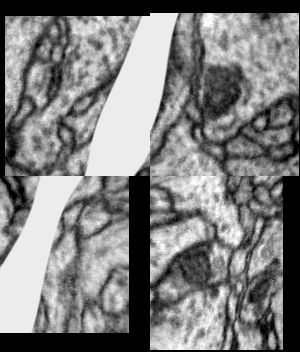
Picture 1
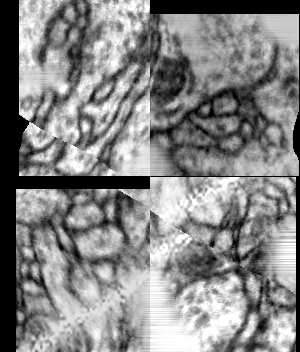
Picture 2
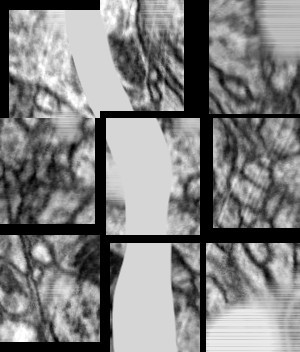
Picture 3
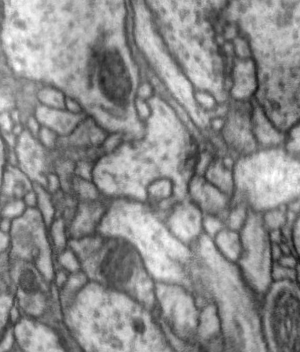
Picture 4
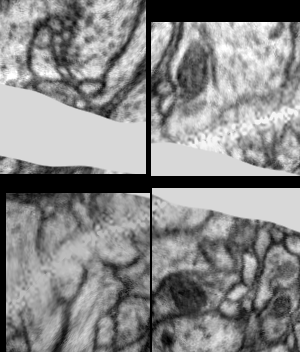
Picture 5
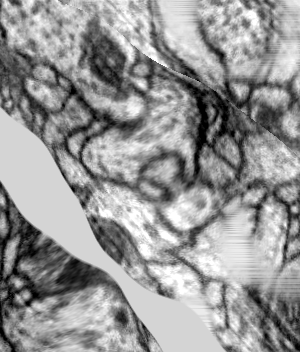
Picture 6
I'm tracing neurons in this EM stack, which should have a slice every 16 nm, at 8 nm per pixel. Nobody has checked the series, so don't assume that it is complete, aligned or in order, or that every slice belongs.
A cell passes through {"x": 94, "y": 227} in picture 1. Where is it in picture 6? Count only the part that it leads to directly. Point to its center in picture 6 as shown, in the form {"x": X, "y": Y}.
{"x": 194, "y": 211}

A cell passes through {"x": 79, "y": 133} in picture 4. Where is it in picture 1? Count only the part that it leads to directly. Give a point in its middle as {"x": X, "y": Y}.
{"x": 239, "y": 146}

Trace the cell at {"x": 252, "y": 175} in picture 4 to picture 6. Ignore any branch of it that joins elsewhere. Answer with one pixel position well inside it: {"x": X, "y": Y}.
{"x": 276, "y": 157}

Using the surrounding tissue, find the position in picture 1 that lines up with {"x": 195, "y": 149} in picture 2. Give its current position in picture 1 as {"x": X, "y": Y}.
{"x": 247, "y": 161}

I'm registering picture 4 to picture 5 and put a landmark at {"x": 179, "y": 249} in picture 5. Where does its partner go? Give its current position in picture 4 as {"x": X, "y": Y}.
{"x": 123, "y": 214}

